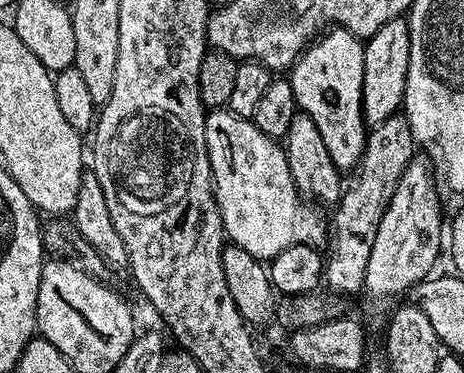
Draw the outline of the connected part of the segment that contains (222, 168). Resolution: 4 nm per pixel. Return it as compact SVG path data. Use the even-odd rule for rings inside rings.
M221 108L207 113L205 143L215 202L230 244L267 263L285 247L328 240L328 226L323 226L316 206L301 196L289 171L287 150L276 138L261 132L254 121Z

